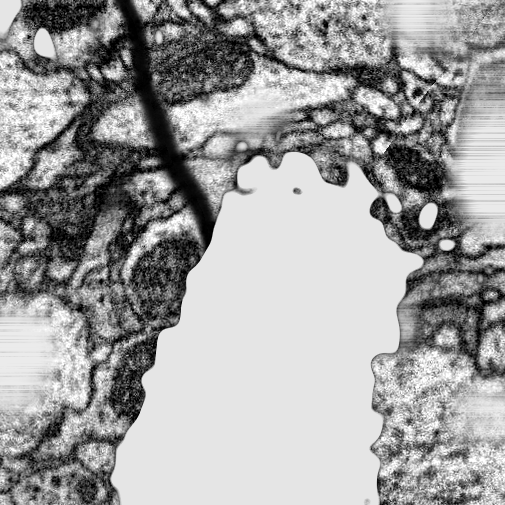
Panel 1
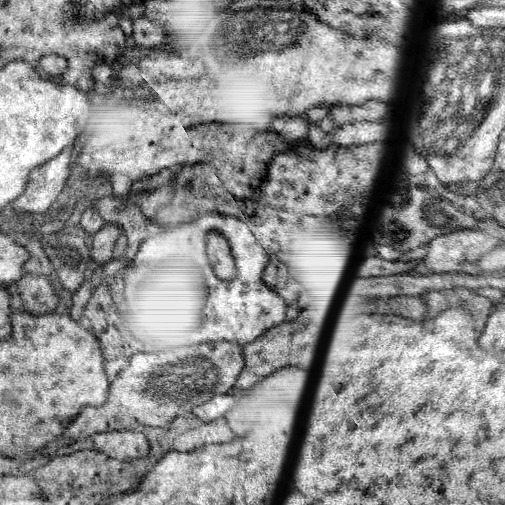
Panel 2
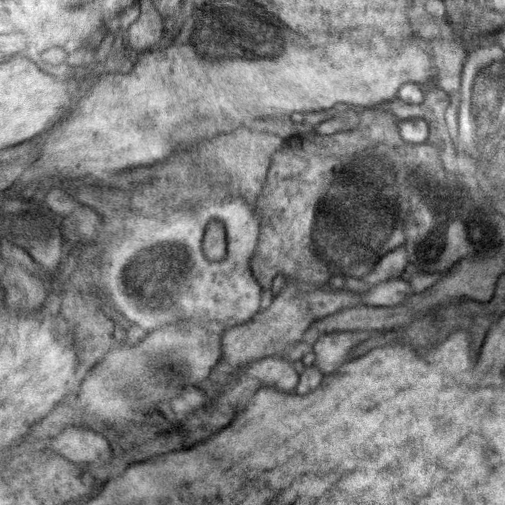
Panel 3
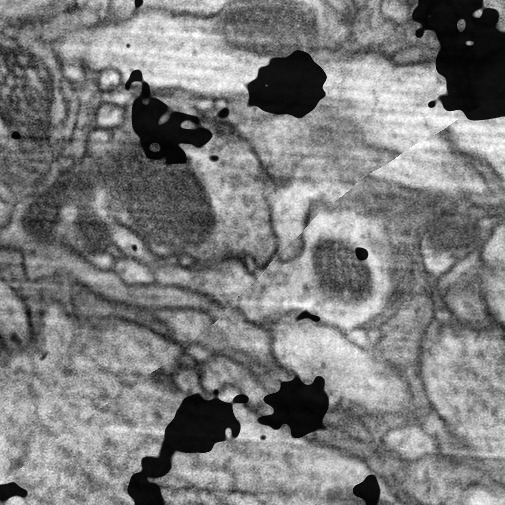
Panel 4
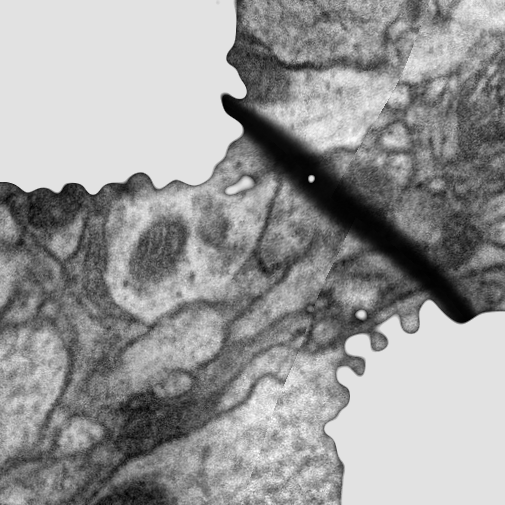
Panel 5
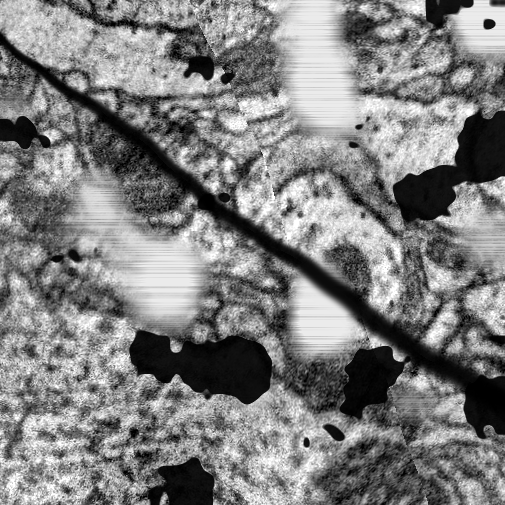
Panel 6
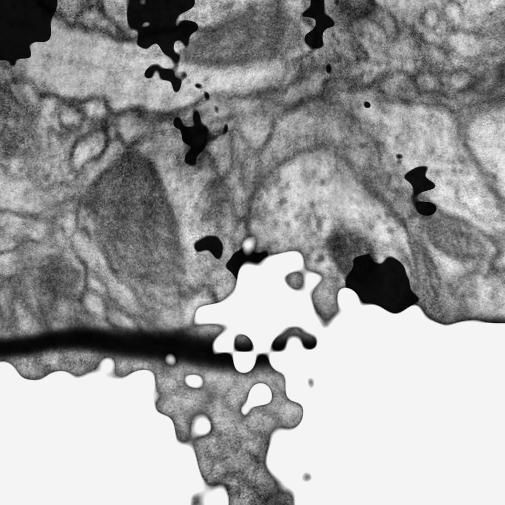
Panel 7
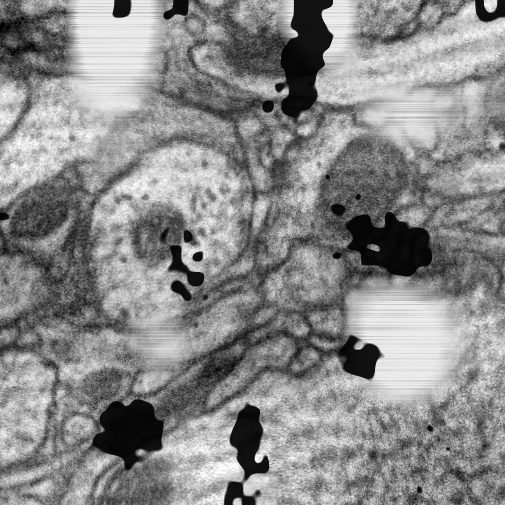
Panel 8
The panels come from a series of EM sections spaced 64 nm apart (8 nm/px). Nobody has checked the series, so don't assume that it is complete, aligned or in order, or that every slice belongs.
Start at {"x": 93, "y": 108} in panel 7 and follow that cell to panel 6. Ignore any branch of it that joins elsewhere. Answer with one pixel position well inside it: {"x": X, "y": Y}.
{"x": 75, "y": 82}

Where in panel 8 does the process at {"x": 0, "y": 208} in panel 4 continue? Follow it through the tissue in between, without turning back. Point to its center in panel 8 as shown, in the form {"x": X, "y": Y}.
{"x": 488, "y": 222}

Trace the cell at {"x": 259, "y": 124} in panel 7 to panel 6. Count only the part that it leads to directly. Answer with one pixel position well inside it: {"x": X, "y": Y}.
{"x": 230, "y": 121}

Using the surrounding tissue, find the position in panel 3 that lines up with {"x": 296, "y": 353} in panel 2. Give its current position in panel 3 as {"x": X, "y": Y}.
{"x": 270, "y": 345}

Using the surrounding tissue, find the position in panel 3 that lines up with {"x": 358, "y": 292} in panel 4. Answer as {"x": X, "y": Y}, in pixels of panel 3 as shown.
{"x": 136, "y": 288}

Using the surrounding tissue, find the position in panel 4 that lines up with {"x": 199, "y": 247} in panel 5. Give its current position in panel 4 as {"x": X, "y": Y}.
{"x": 300, "y": 261}

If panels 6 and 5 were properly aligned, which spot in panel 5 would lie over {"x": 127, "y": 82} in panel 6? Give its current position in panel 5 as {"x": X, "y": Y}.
{"x": 325, "y": 138}

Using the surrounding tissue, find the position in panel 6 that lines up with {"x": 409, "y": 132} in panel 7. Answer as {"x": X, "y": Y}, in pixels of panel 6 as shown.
{"x": 422, "y": 140}

